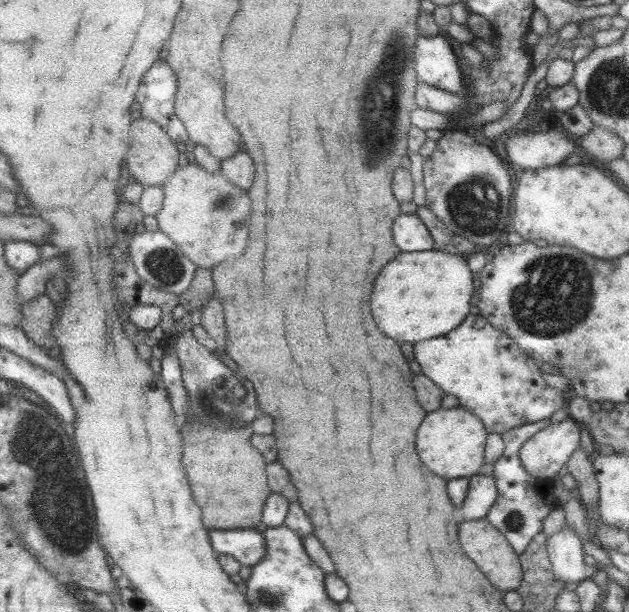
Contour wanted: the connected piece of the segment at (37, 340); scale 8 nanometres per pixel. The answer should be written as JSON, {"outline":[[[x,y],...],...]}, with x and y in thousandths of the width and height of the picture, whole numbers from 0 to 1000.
{"outline":[[[68,479],[48,492],[37,493],[35,528],[29,533],[38,546],[64,569],[79,570],[89,565],[83,534],[89,525],[91,497],[81,485]]]}

